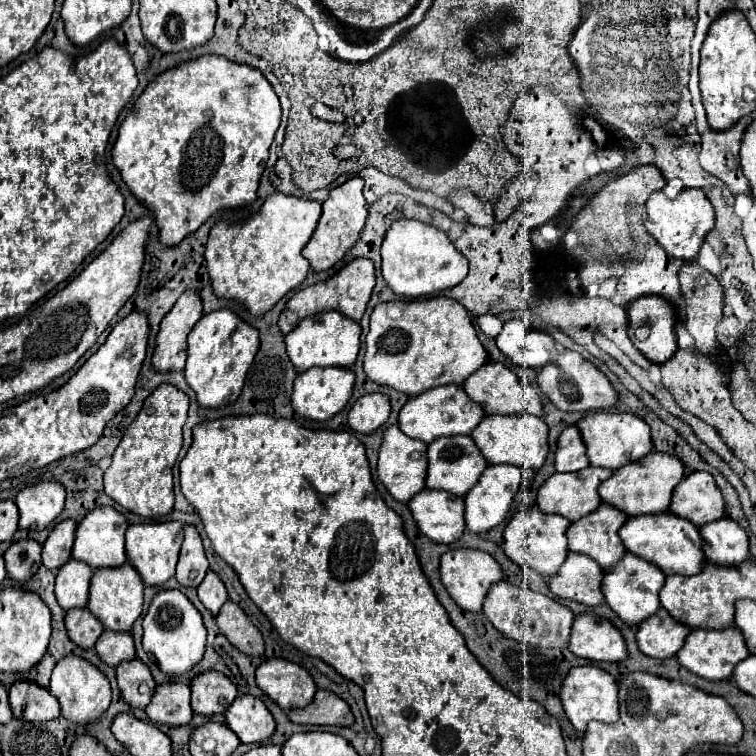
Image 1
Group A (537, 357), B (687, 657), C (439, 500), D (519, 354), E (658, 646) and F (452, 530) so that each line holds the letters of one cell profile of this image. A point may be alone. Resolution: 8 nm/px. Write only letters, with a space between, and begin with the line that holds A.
A D
B
C F
E

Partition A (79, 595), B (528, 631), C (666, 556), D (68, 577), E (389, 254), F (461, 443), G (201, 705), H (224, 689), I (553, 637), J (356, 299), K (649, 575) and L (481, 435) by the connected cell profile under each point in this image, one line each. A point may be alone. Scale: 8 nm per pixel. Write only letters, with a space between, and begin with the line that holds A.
A D
B I
C
E
F
G H
J
K
L

